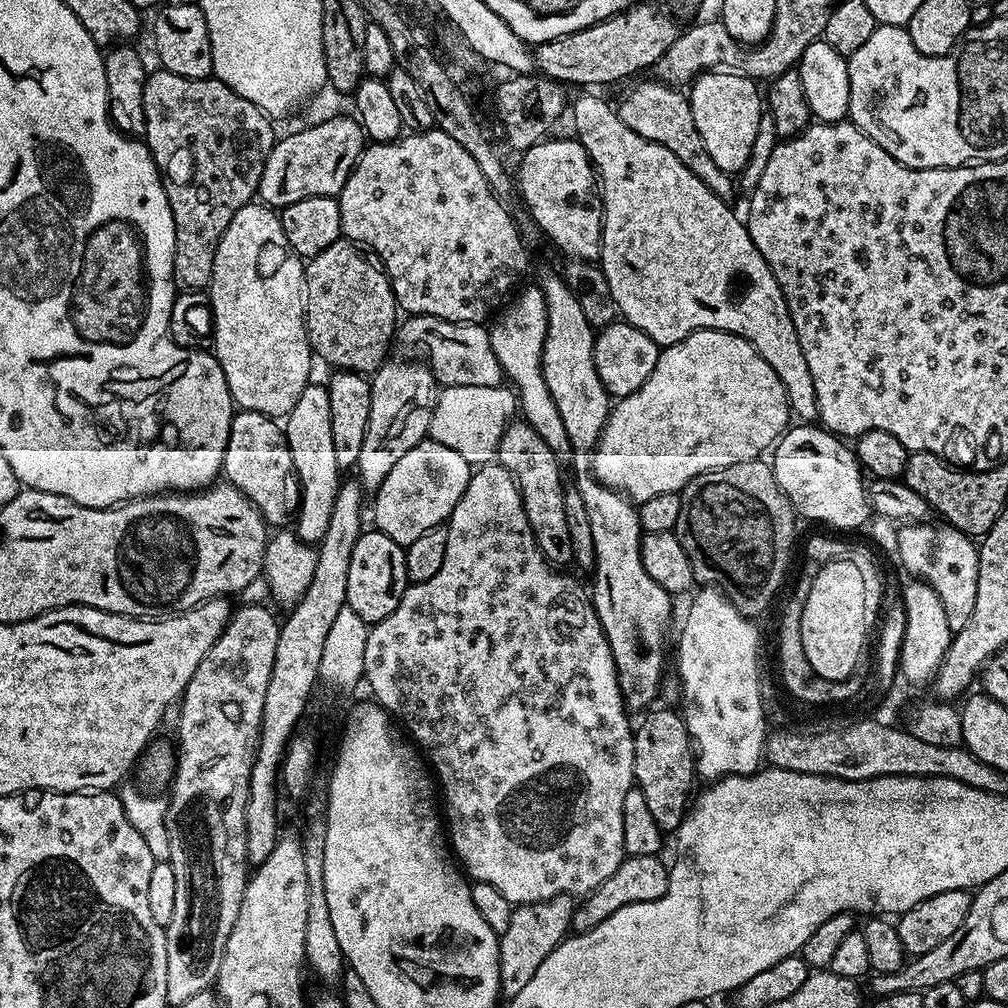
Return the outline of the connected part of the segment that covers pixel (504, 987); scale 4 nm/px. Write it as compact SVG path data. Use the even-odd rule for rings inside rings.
M555 896L542 902L513 907L510 926L499 933L500 990L505 997L514 997L518 990L523 990L530 983L530 978L534 978L538 966L546 962L546 954L550 954L569 935L577 907L577 901L570 896Z

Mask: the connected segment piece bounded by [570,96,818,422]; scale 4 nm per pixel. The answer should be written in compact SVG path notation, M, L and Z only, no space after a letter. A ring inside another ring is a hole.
M580 96L577 100L575 97L570 104L570 116L571 112L572 124L576 127L575 139L580 141L586 154L592 159L592 166L598 177L600 198L604 206L604 229L602 230L602 246L600 247L598 263L610 286L612 304L617 313L627 323L642 330L642 334L646 334L655 344L661 346L682 342L682 338L686 338L698 330L722 330L746 338L746 342L750 342L750 346L754 346L754 350L758 350L758 354L762 354L762 358L766 358L766 362L770 362L770 370L774 370L777 381L784 387L784 399L787 407L789 409L792 407L793 414L797 416L795 419L800 422L815 421L818 417L818 398L814 394L814 378L810 378L810 366L806 366L806 354L802 354L802 342L798 342L798 330L794 330L794 322L790 318L786 298L782 294L770 266L766 266L766 258L762 258L762 254L758 254L758 246L754 246L754 242L750 238L747 223L741 217L739 220L732 213L731 207L733 205L727 200L718 198L718 194L714 194L710 190L710 186L706 186L706 182L702 182L702 178L698 178L698 174L694 174L694 170L690 170L685 164L678 162L678 158L674 158L674 154L670 154L670 150L666 150L666 146L658 146L658 142L650 142L646 138L642 138L642 134L634 134L634 130L630 130L630 126L626 126L626 122L620 120L619 111L613 105L611 108L602 97Z

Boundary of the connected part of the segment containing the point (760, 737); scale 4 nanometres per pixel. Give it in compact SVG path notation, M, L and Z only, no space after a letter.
M701 587L699 591L684 616L680 649L676 652L676 660L680 663L680 692L684 695L682 715L692 740L694 768L708 782L719 780L721 776L749 776L761 767L764 741L770 735L760 697L760 632L717 588Z

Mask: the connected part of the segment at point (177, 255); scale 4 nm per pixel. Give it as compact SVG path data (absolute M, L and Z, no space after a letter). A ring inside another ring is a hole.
M163 70L149 71L148 81L144 87L144 109L146 110L146 126L143 139L160 172L160 180L164 184L166 198L170 202L170 214L174 214L174 274L172 276L181 289L207 289L212 283L214 254L218 250L218 242L222 238L222 234L226 234L226 226L230 226L230 218L234 218L234 214L238 214L238 210L242 210L242 206L253 203L254 197L259 193L262 170L266 166L266 158L270 154L270 150L276 144L278 132L272 129L273 121L261 108L254 106L254 102L246 102L246 98L242 98L242 94L234 94L234 90L230 90L230 86L226 86L215 78L195 80L194 78L182 78L178 74Z

